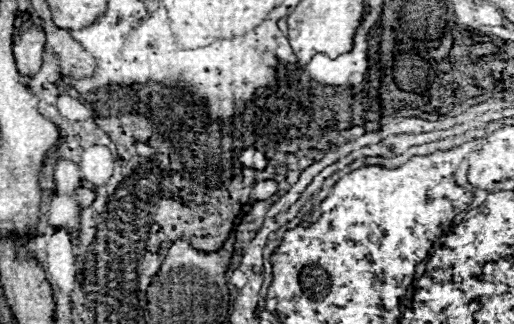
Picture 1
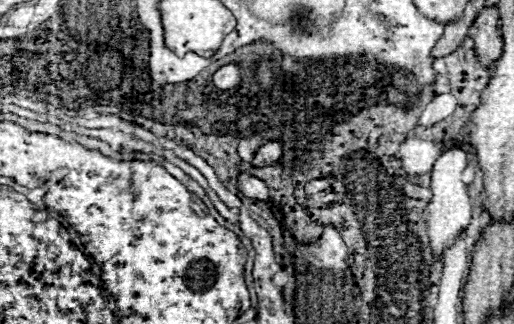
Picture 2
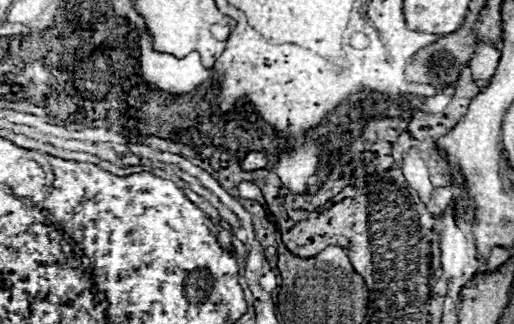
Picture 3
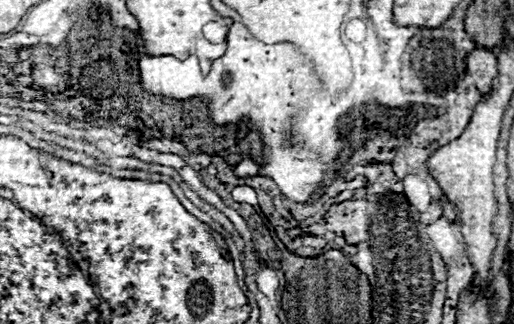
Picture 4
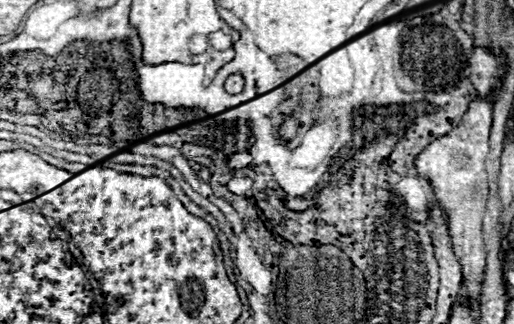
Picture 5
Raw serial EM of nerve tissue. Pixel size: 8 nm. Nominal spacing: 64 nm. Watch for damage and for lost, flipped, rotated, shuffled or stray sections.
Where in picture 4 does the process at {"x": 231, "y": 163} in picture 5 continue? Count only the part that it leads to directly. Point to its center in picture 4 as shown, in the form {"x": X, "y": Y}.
{"x": 248, "y": 168}

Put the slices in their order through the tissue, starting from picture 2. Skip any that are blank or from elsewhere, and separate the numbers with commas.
2, 1, 3, 4, 5

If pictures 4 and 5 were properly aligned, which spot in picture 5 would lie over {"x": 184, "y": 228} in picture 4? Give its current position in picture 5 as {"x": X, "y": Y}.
{"x": 178, "y": 216}

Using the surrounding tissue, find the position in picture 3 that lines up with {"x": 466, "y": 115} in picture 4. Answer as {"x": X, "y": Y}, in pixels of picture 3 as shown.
{"x": 460, "y": 112}

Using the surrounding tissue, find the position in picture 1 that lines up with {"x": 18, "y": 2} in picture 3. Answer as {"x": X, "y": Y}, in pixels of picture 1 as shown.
{"x": 488, "y": 6}

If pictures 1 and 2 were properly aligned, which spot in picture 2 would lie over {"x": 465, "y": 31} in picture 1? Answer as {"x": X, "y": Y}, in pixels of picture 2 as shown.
{"x": 48, "y": 31}

